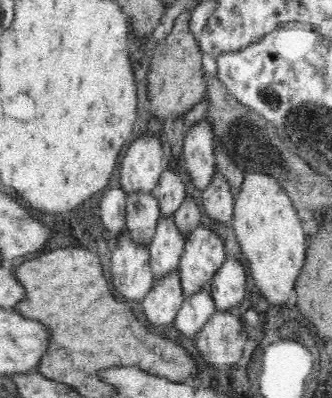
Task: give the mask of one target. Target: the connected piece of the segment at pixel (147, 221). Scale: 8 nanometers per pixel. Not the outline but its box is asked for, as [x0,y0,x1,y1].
[125,192,159,247]

